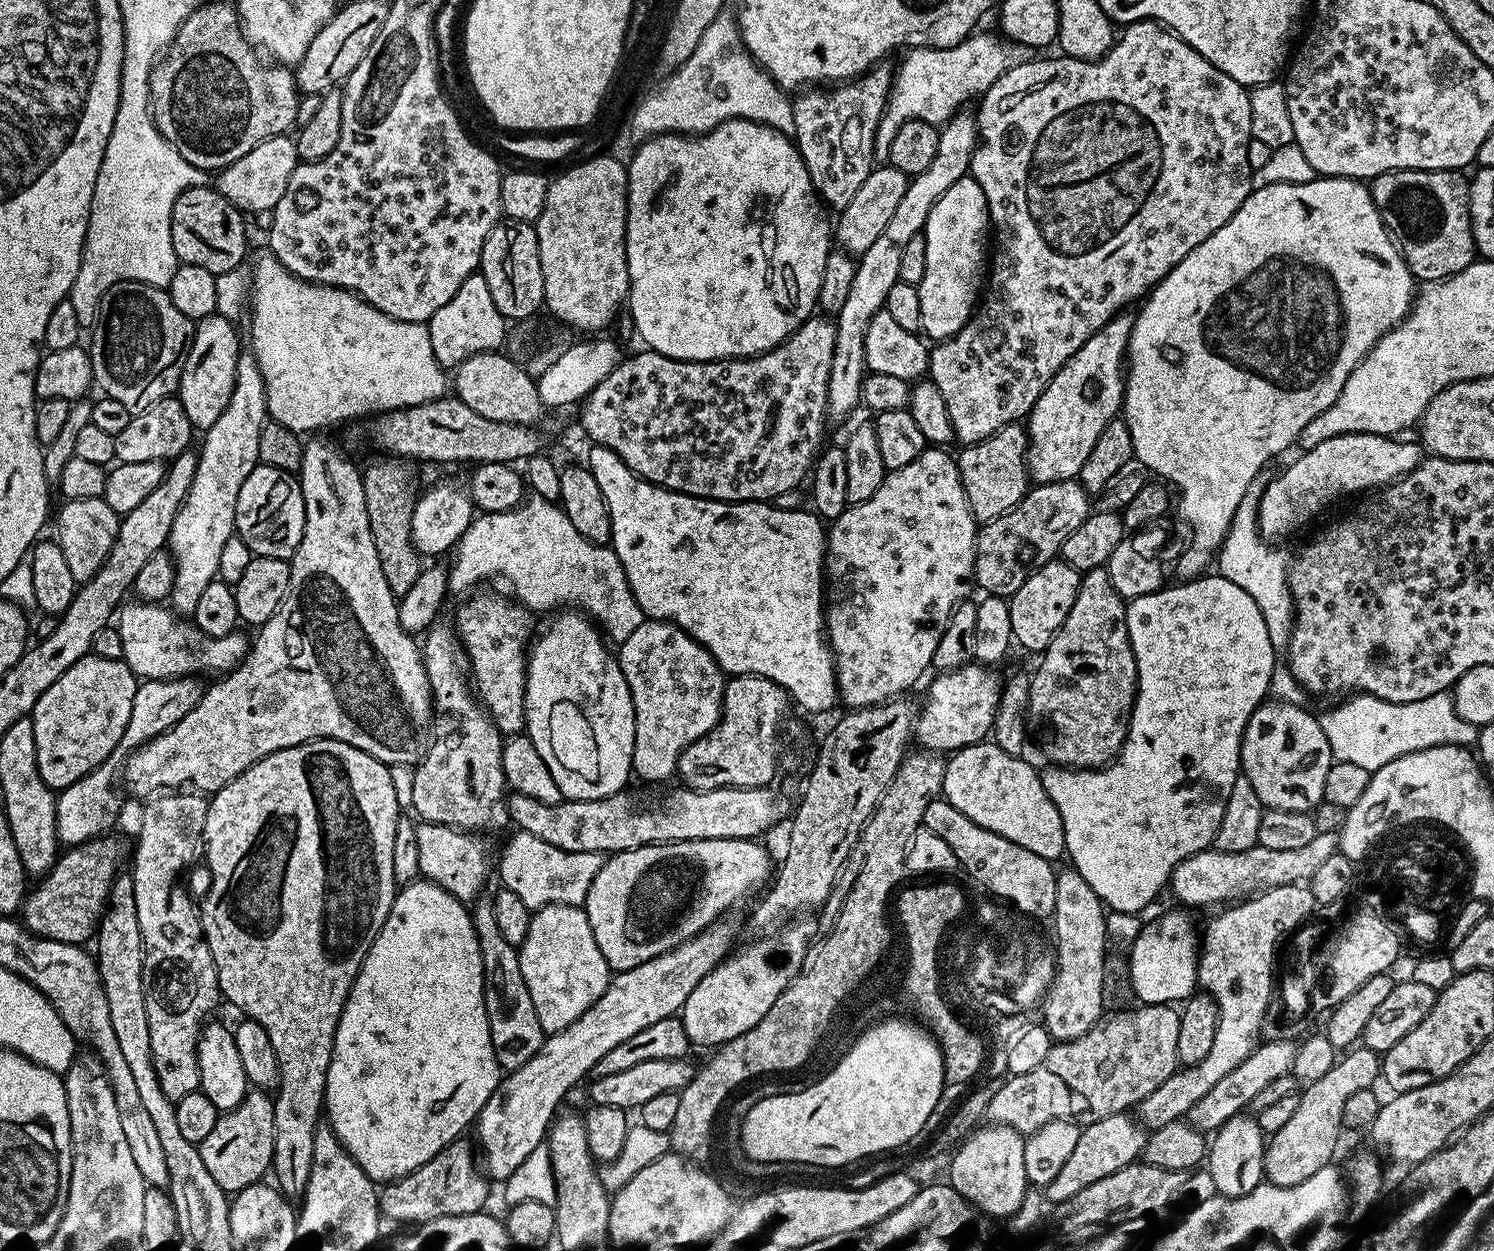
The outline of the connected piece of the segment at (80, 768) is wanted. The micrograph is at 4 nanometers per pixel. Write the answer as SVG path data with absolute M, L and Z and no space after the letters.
M91 654L84 656L80 661L74 662L72 666L45 693L41 694L36 704L32 708L30 719L34 726L34 746L36 747L36 757L38 758L38 774L42 774L42 782L46 782L46 786L53 790L63 790L70 787L74 782L78 782L82 777L93 772L95 768L100 767L111 757L112 752L118 746L118 742L122 738L122 734L126 730L126 722L130 722L130 709L134 707L134 694L138 677L132 673L127 662L115 660L114 658L102 658L101 656L93 656Z

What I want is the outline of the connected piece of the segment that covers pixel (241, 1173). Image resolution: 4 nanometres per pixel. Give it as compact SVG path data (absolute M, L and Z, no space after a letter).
M250 1090L234 1110L222 1112L214 1130L198 1145L202 1163L214 1182L229 1194L246 1186L261 1183L269 1175L274 1158L274 1099L267 1091Z

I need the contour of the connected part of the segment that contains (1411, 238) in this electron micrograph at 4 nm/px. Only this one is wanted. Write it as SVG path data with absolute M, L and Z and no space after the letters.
M1390 170L1370 181L1374 204L1417 281L1444 280L1466 270L1478 253L1468 205L1469 177L1463 171Z

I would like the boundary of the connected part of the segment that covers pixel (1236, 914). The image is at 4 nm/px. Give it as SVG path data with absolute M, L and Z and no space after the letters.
M1303 883L1298 884L1287 884L1286 886L1278 886L1277 888L1266 888L1263 892L1253 895L1251 898L1245 898L1239 902L1233 903L1231 906L1225 907L1212 921L1209 922L1205 928L1202 928L1202 943L1198 948L1198 963L1196 965L1196 979L1198 981L1199 987L1203 989L1207 995L1211 996L1216 1002L1216 1009L1218 1010L1218 1020L1216 1021L1216 1033L1214 1034L1214 1046L1210 1046L1210 1054L1206 1054L1206 1058L1200 1064L1189 1064L1187 1066L1181 1067L1176 1073L1170 1078L1166 1078L1166 1082L1162 1082L1162 1086L1158 1086L1158 1090L1153 1090L1151 1094L1146 1094L1146 1098L1141 1101L1138 1105L1138 1111L1140 1111L1140 1116L1138 1115L1138 1120L1145 1129L1151 1130L1157 1128L1158 1126L1167 1126L1169 1122L1174 1122L1175 1120L1183 1120L1187 1117L1189 1110L1194 1106L1194 1102L1198 1102L1198 1098L1204 1098L1211 1089L1215 1086L1219 1080L1225 1074L1230 1074L1230 1070L1234 1070L1234 1066L1242 1066L1242 1062L1246 1062L1246 1058L1250 1055L1256 1047L1258 1047L1258 1041L1262 1036L1262 1029L1264 1026L1264 1021L1269 1015L1268 1003L1271 1002L1272 996L1274 1000L1274 976L1272 980L1272 963L1276 960L1276 951L1281 951L1282 945L1285 943L1286 937L1289 934L1296 932L1301 925L1305 923L1312 915L1312 908L1317 907L1316 899L1312 897L1311 887L1305 886Z

